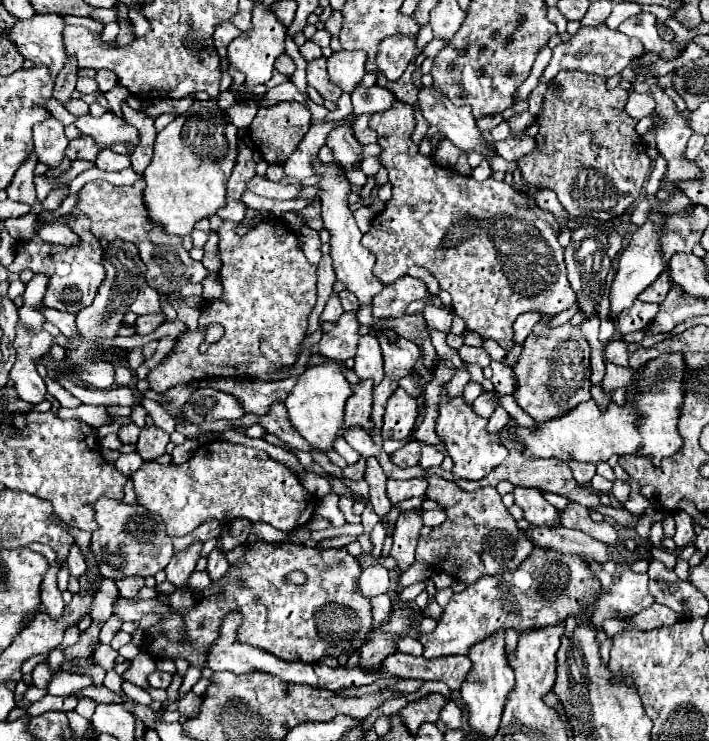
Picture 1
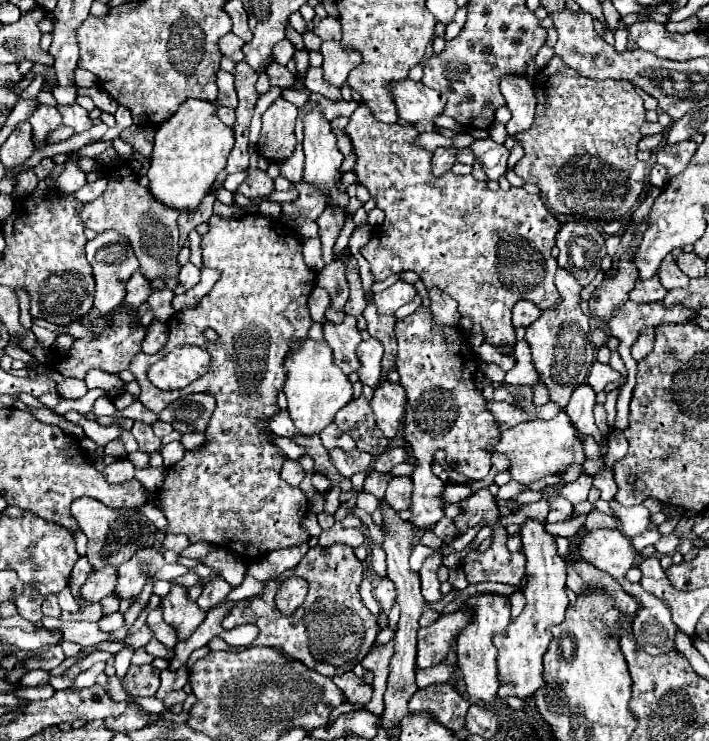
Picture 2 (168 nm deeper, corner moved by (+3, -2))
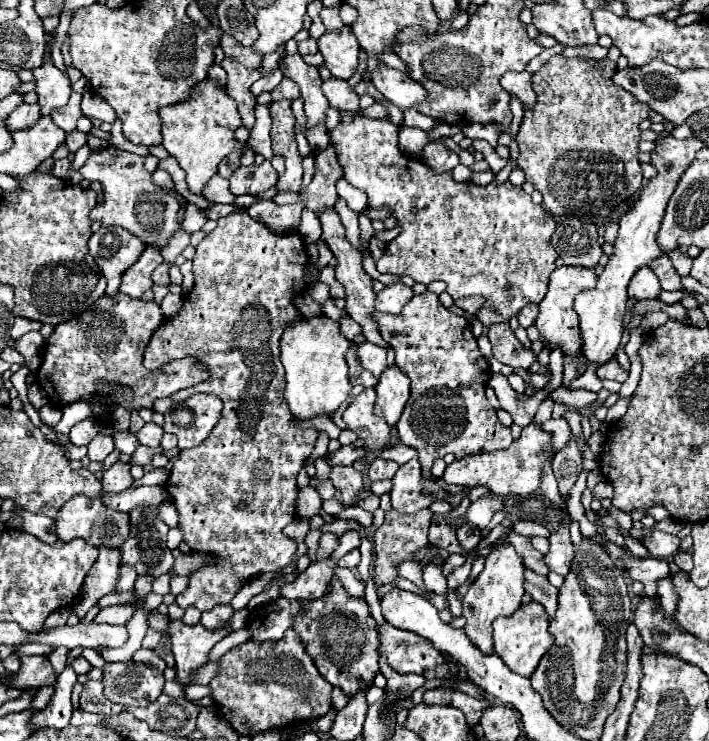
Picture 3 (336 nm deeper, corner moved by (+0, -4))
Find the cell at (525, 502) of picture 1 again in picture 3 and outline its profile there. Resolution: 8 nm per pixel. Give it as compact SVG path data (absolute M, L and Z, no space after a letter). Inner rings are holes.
M534 600L530 604L522 604L516 610L516 614L494 620L494 652L502 656L502 660L512 672L518 672L522 676L532 676L532 672L538 668L540 658L554 644L554 636L548 632L548 622L550 620L542 604Z

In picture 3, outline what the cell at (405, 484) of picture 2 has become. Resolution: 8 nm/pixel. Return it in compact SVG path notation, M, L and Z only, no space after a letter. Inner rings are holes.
M416 458L398 468L396 476L392 478L392 484L392 510L400 514L414 514L434 502L432 496L424 496L420 492L420 462Z

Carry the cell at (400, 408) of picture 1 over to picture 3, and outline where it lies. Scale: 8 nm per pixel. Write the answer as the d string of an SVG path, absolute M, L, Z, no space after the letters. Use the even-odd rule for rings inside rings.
M396 366L386 368L376 384L376 394L378 400L374 404L374 412L382 416L388 426L394 426L400 420L402 410L410 398L410 380Z

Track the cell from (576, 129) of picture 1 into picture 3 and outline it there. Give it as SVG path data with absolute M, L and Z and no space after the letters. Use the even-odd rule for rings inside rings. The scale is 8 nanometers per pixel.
M552 56L532 76L532 86L536 92L536 108L524 112L520 132L516 136L520 158L518 168L524 170L526 182L530 182L544 196L544 208L554 216L572 216L582 220L592 220L596 226L606 226L612 220L620 220L626 214L630 204L636 202L636 196L642 190L642 172L638 160L638 142L640 142L640 122L648 118L648 106L638 102L636 96L624 88L612 84L612 72L616 64L608 58L598 62L588 62L580 58L562 58Z

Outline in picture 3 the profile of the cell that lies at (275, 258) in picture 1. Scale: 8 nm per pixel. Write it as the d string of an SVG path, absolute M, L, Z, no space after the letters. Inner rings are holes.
M234 212L234 214L228 214L224 218L218 220L218 226L214 228L214 232L206 234L206 238L196 246L196 256L194 256L194 276L196 276L196 284L194 284L194 290L190 294L186 294L184 298L184 304L182 304L182 310L168 318L156 332L154 336L150 338L148 346L146 346L146 352L144 352L144 366L154 370L154 368L162 368L166 362L170 360L176 360L180 356L198 356L202 358L208 366L210 366L210 380L206 380L204 384L198 384L194 388L187 388L180 390L178 394L172 394L170 398L164 398L164 400L156 400L152 410L154 412L168 412L172 406L178 406L185 402L187 397L190 397L196 392L208 392L208 394L216 394L222 402L224 402L224 412L222 412L222 418L220 422L214 426L214 430L210 432L210 436L196 448L188 448L188 450L180 450L178 458L174 460L172 464L172 470L170 470L170 478L166 482L166 490L178 510L178 516L180 516L180 524L178 528L182 530L182 536L184 536L184 542L194 550L194 552L212 552L218 556L218 562L214 566L204 566L200 568L196 574L190 576L190 586L186 592L182 592L178 598L176 598L176 604L186 608L186 606L196 606L198 610L208 610L208 608L214 608L216 604L228 604L234 594L244 586L244 582L256 574L262 574L262 572L278 572L278 570L284 570L286 566L290 566L294 562L294 554L298 550L298 542L290 536L286 536L282 530L296 518L296 494L298 494L298 486L296 486L296 476L304 464L304 460L310 456L310 452L314 450L314 444L316 444L316 438L318 438L318 432L316 430L300 430L294 426L294 416L290 414L288 410L288 404L284 400L284 368L282 368L282 362L280 362L280 338L284 334L284 330L298 322L302 318L300 310L292 304L292 300L296 298L296 294L302 294L306 290L306 264L308 264L308 254L306 254L306 246L304 246L304 240L300 234L296 232L290 232L290 234L274 234L272 230L268 230L266 224L254 220L248 216L248 212Z

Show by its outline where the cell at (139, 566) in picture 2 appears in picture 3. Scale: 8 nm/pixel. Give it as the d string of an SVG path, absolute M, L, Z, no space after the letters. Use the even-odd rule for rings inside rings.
M158 506L130 510L130 524L132 536L124 542L122 564L152 578L166 574L174 564L174 556L166 546L170 528L160 520Z

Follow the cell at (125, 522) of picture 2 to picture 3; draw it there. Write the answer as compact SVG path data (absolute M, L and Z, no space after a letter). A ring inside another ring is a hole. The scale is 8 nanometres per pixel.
M74 496L72 500L68 500L68 504L64 504L64 508L60 510L60 516L56 518L56 534L64 542L72 538L84 538L96 548L106 546L106 548L120 550L124 540L130 536L130 516L128 512L106 508L100 498L90 500L88 496Z

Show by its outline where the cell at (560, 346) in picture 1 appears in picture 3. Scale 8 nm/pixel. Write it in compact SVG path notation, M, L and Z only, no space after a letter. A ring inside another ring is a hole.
M560 266L552 272L548 292L538 306L540 314L538 314L536 324L534 324L538 328L538 332L542 334L542 338L546 340L550 350L560 348L564 356L574 356L574 358L579 358L579 360L585 362L585 358L582 356L582 348L580 348L582 336L580 336L580 320L578 320L578 314L574 312L574 300L582 290L596 286L596 280L598 280L596 272L588 270L588 268Z

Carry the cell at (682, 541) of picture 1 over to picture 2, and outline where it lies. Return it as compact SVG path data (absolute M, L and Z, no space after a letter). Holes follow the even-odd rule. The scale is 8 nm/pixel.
M669 534L669 536L661 536L661 540L655 544L655 550L657 554L675 554L677 548L679 548L681 540L675 536L675 534Z

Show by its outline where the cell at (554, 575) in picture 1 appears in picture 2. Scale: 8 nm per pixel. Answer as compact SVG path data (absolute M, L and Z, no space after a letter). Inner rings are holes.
M461 606L457 612L449 616L441 616L435 624L427 628L419 628L415 666L421 670L443 662L451 644L457 640L459 630L469 622L471 622L471 614L465 606Z

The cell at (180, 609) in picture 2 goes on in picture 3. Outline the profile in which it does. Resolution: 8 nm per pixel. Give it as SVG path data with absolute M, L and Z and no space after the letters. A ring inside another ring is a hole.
M248 608L236 610L232 618L228 620L230 626L224 626L220 630L208 630L202 624L184 624L182 620L170 620L168 632L172 640L172 652L176 658L176 672L178 680L188 684L190 674L200 668L206 662L206 656L210 648L220 642L226 634L240 630L248 624Z

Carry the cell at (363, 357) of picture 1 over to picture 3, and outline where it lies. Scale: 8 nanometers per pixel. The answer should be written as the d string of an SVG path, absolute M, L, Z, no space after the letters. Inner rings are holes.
M364 342L358 346L358 360L366 370L370 370L378 378L386 370L386 348Z

